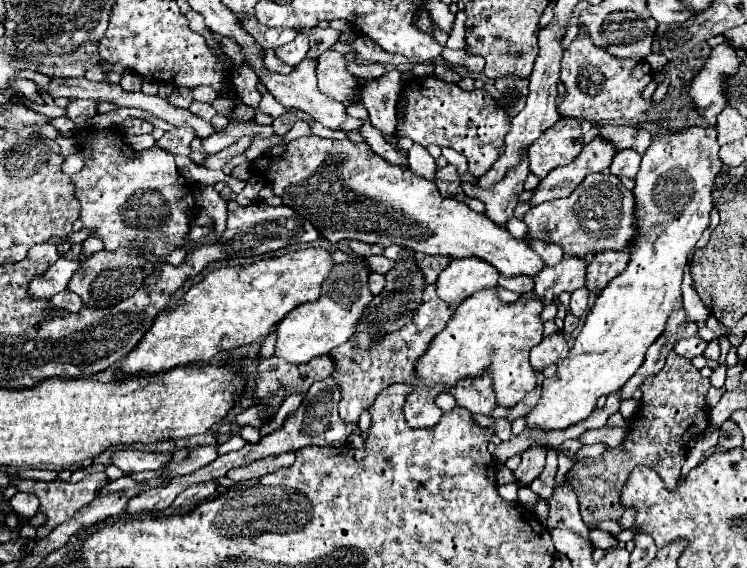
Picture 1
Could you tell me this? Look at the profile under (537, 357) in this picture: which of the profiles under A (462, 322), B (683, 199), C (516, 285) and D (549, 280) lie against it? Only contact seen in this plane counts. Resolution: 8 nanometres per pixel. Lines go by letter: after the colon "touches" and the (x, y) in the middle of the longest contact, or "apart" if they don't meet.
A: touches (530, 351)
B: touches (563, 357)
C: apart
D: apart

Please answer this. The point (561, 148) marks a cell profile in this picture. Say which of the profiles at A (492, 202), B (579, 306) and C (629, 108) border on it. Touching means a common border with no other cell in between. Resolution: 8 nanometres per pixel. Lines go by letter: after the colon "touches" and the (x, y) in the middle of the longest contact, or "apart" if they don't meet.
A: touches (529, 161)
B: apart
C: touches (571, 117)

